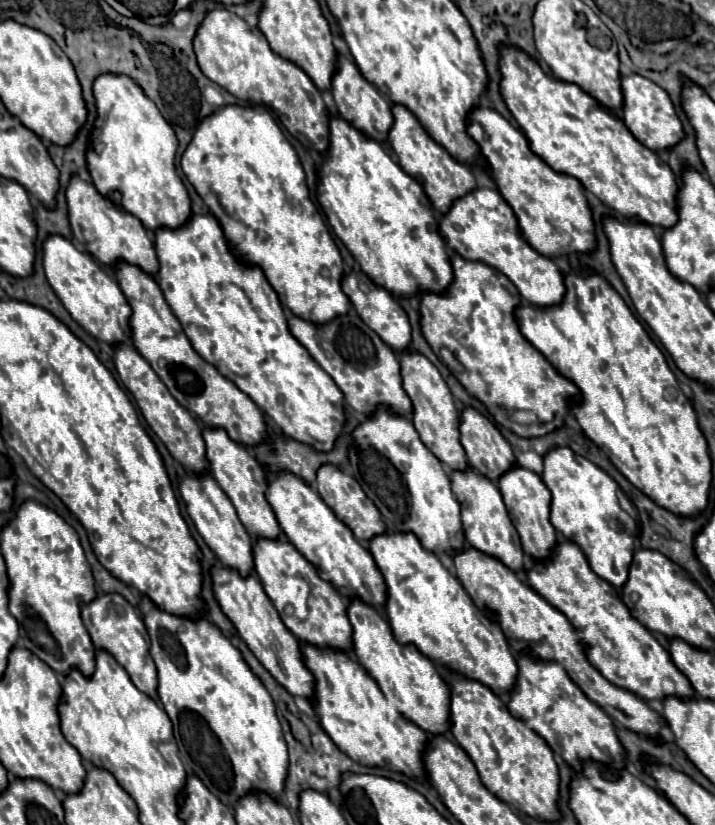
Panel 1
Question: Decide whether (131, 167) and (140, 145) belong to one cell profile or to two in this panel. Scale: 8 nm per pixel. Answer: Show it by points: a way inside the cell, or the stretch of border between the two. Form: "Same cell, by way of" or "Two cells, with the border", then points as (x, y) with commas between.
Same cell, by way of (126, 156)

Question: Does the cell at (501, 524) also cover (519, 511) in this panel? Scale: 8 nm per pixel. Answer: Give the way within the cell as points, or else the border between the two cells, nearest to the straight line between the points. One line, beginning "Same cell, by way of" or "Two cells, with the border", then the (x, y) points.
Two cells, with the border (498, 485), (504, 504), (508, 509), (510, 520), (512, 520), (512, 524), (514, 524), (520, 535), (523, 551), (529, 560)

